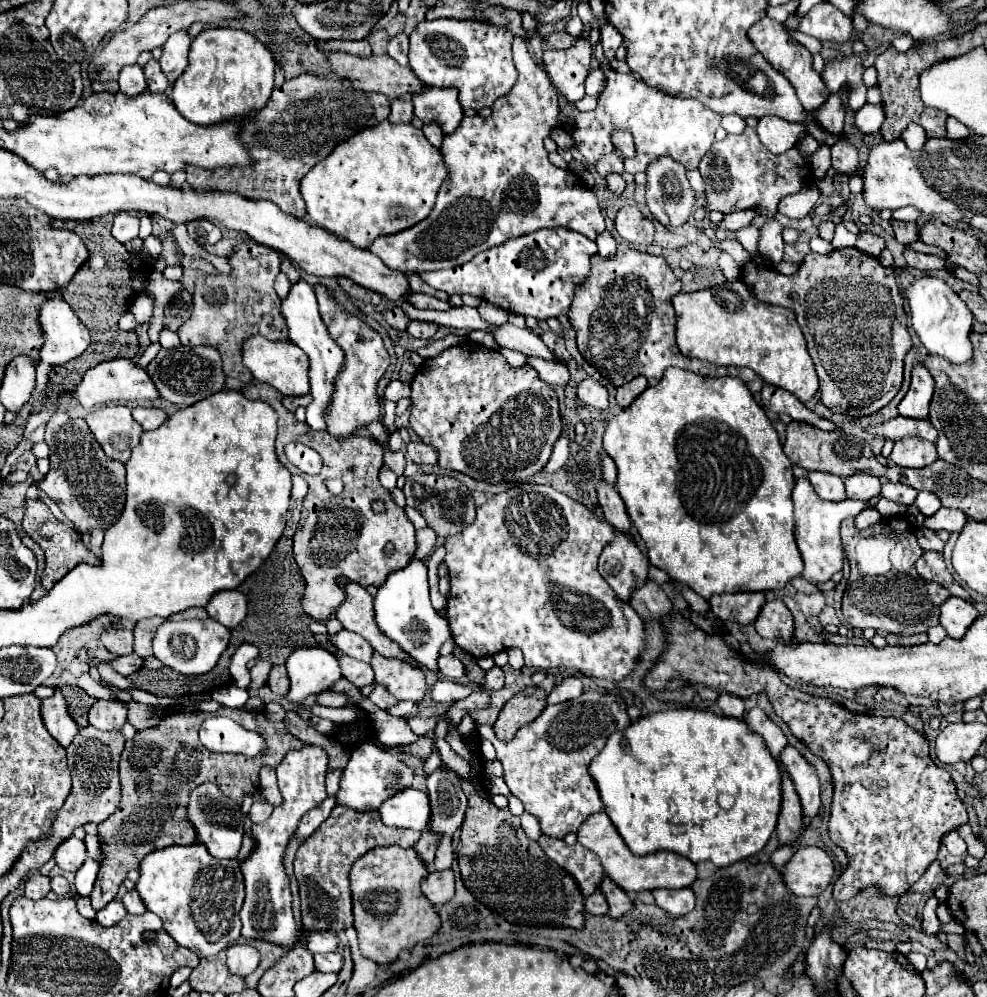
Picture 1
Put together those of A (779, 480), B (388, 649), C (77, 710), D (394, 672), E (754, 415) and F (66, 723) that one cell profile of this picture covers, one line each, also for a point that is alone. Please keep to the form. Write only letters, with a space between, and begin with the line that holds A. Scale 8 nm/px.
A E
B
C
D
F

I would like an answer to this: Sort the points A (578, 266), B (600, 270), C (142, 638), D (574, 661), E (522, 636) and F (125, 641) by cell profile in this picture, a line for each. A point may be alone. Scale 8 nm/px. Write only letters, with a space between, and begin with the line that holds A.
A
B
C
D E
F

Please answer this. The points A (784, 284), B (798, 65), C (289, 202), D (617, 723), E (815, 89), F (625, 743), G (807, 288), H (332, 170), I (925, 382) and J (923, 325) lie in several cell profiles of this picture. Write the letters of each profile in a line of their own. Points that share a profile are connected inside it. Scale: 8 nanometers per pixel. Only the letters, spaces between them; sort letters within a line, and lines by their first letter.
A G
B E
C
D
F
H
I
J

